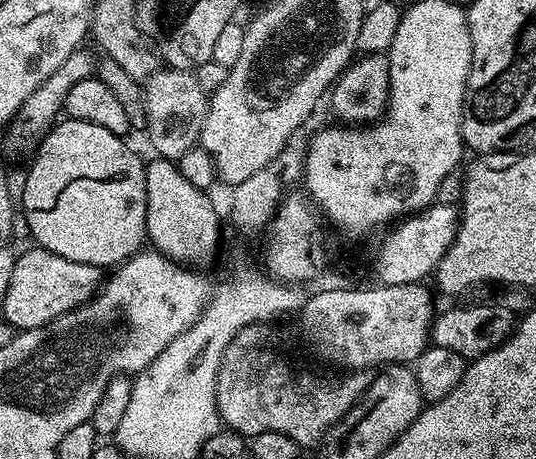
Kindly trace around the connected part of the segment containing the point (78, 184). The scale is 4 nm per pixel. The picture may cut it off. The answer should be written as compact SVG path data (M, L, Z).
M70 118L59 121L38 143L38 149L32 154L34 163L25 171L27 183L20 210L28 220L30 238L38 241L35 243L41 249L64 256L64 260L103 268L117 267L143 249L146 238L146 167L126 141L123 135L108 132L108 128L100 128L100 124Z

